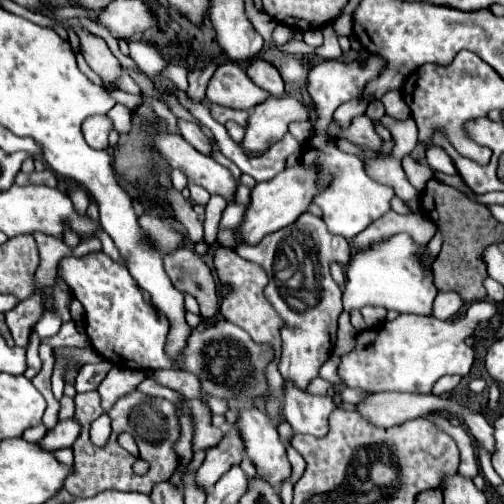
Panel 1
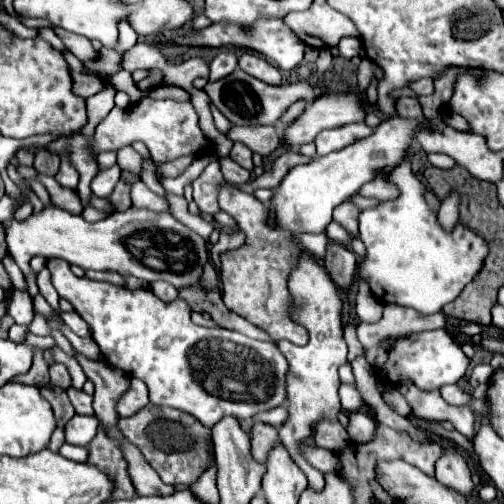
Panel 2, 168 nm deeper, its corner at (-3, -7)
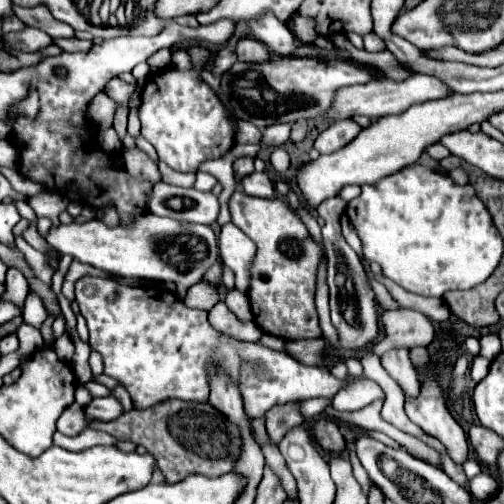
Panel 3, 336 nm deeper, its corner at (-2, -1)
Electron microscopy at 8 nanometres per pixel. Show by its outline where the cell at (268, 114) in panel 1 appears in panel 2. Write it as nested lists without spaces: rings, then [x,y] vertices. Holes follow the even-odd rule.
[[[327,94],[311,102],[307,110],[291,126],[285,128],[283,140],[297,148],[301,144],[313,142],[321,130],[363,122],[365,116],[365,98],[359,94]]]

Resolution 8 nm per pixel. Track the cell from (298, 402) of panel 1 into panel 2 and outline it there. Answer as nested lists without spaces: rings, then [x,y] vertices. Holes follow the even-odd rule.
[[[321,420],[317,426],[315,426],[315,432],[313,432],[313,440],[317,446],[321,448],[329,448],[329,450],[343,450],[347,448],[347,444],[351,444],[351,438],[347,434],[347,430],[335,420]]]

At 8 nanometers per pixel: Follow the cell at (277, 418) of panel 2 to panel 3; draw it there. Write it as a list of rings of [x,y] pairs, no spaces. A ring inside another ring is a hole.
[[[310,398],[310,400],[302,400],[302,406],[300,406],[300,414],[306,418],[306,420],[312,420],[314,416],[322,414],[324,408],[328,404],[328,398]]]

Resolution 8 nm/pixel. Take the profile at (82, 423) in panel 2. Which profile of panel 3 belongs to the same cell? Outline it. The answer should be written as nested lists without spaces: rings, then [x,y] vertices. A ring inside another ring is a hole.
[[[106,396],[106,398],[94,398],[88,406],[84,406],[86,422],[110,422],[122,414],[122,406],[118,404],[116,398]]]

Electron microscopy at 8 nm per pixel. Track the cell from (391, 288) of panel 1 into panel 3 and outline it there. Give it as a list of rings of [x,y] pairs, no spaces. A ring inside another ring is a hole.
[[[420,164],[406,166],[396,174],[382,178],[378,184],[364,184],[362,194],[350,200],[346,216],[362,240],[366,260],[378,262],[386,278],[414,294],[440,298],[448,290],[472,288],[484,282],[502,258],[502,238],[494,230],[492,218],[474,188],[470,184],[456,186],[448,174]]]

